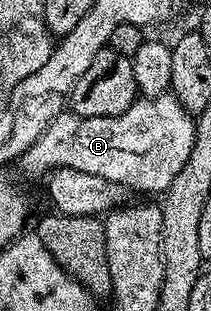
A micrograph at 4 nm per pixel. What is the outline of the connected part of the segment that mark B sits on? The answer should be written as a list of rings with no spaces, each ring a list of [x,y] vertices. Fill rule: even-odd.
[[[171,93],[147,99],[138,98],[125,112],[115,117],[79,117],[72,113],[62,113],[47,125],[47,129],[21,156],[19,163],[33,175],[44,176],[58,167],[79,169],[79,173],[95,173],[95,177],[107,177],[107,181],[122,183],[132,192],[157,191],[164,193],[175,181],[179,169],[187,165],[187,157],[191,157],[191,145],[195,145],[194,116]]]

